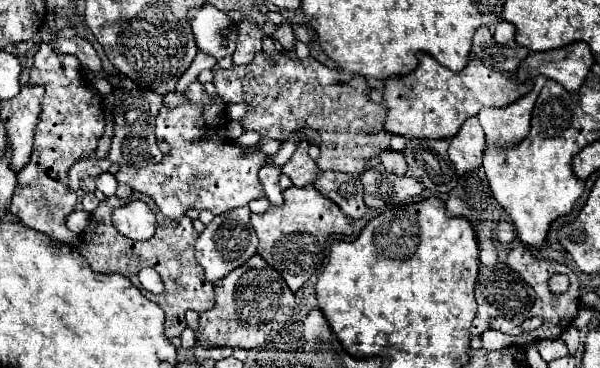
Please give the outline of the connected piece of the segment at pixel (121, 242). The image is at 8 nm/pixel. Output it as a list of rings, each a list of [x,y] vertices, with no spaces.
[[[133,193],[129,199],[107,197],[105,201],[99,203],[99,207],[91,213],[91,221],[89,221],[87,231],[81,235],[83,243],[79,247],[79,253],[89,261],[91,269],[95,273],[119,273],[119,275],[127,277],[135,287],[141,287],[137,273],[143,267],[153,267],[161,275],[161,279],[165,283],[165,291],[161,295],[151,295],[151,299],[153,299],[153,303],[157,303],[165,311],[165,335],[179,337],[181,331],[185,329],[185,313],[189,309],[203,313],[215,305],[213,283],[209,283],[205,279],[203,269],[197,265],[197,261],[193,257],[193,245],[195,245],[199,233],[193,229],[193,223],[187,215],[183,215],[177,221],[167,219],[165,215],[159,215],[159,209],[155,207],[155,203],[147,195],[143,195],[145,203],[157,215],[157,231],[149,241],[131,241],[131,239],[119,235],[111,223],[111,211],[115,207],[125,205],[131,199],[139,199],[139,195]]]

